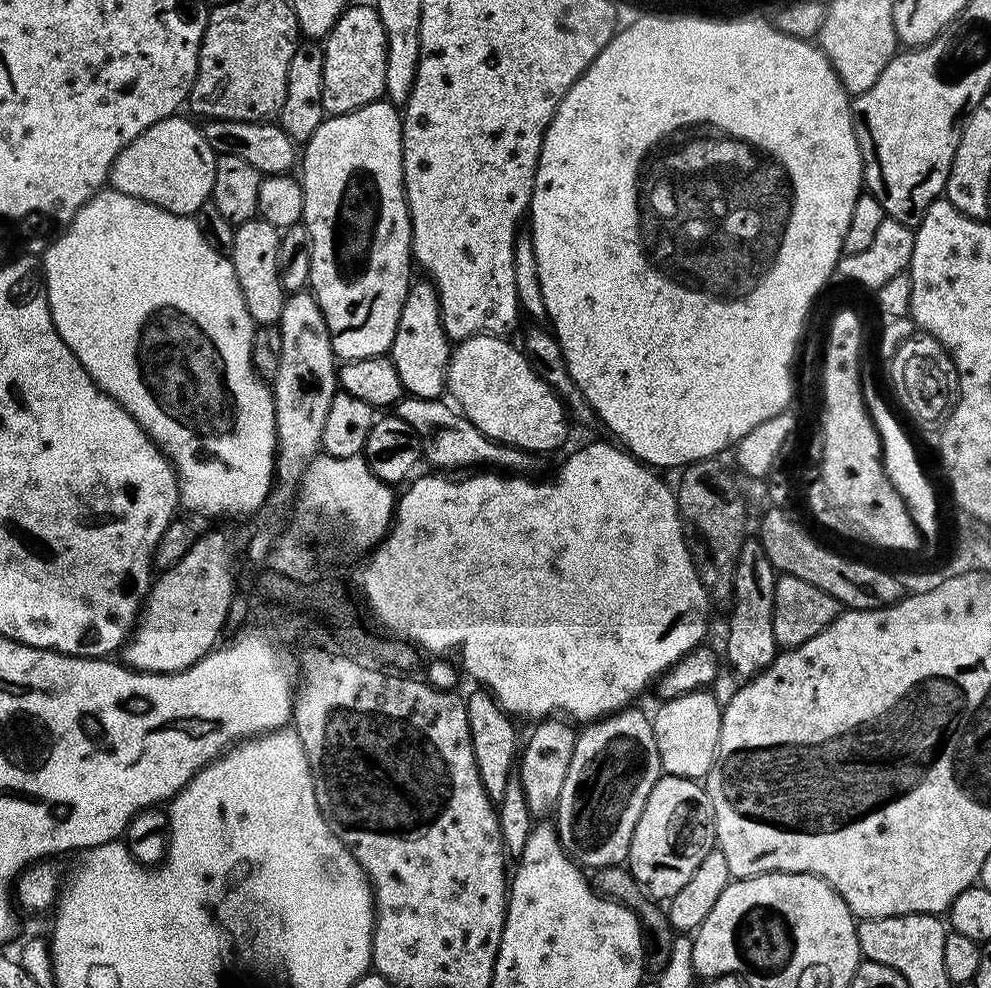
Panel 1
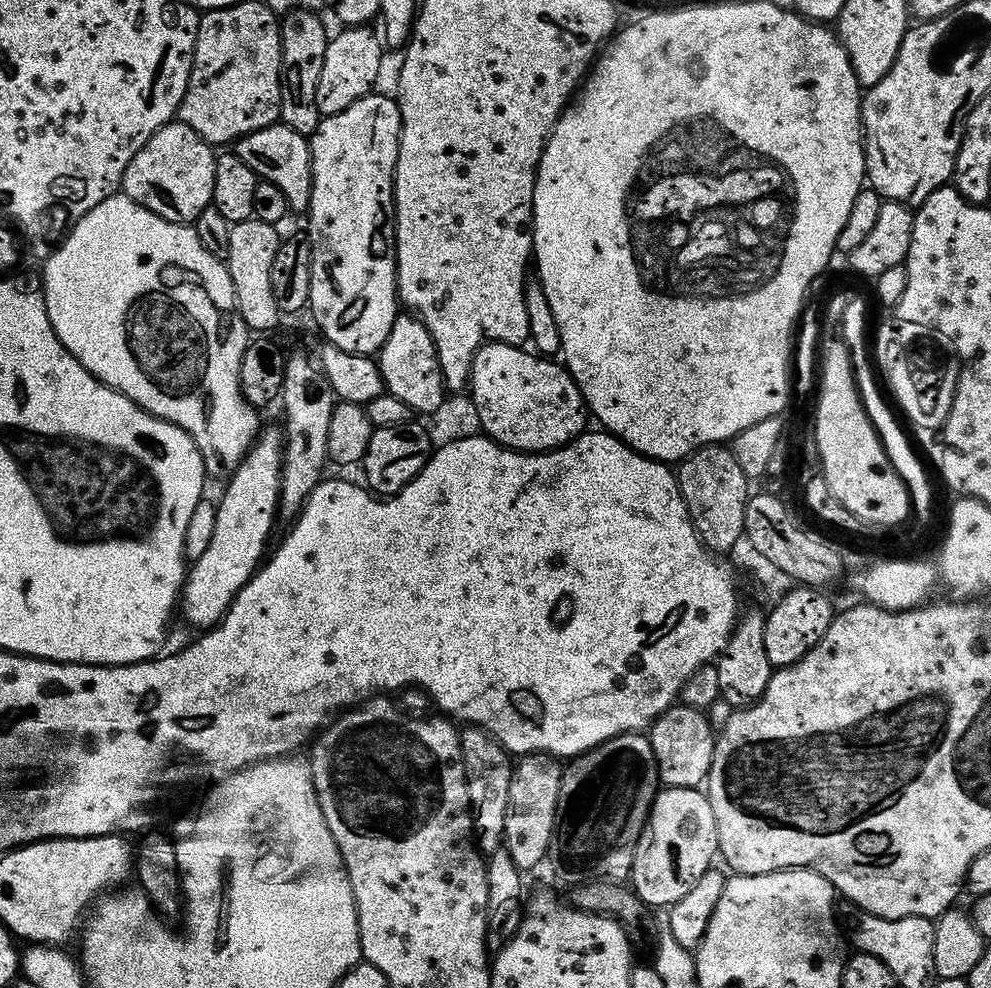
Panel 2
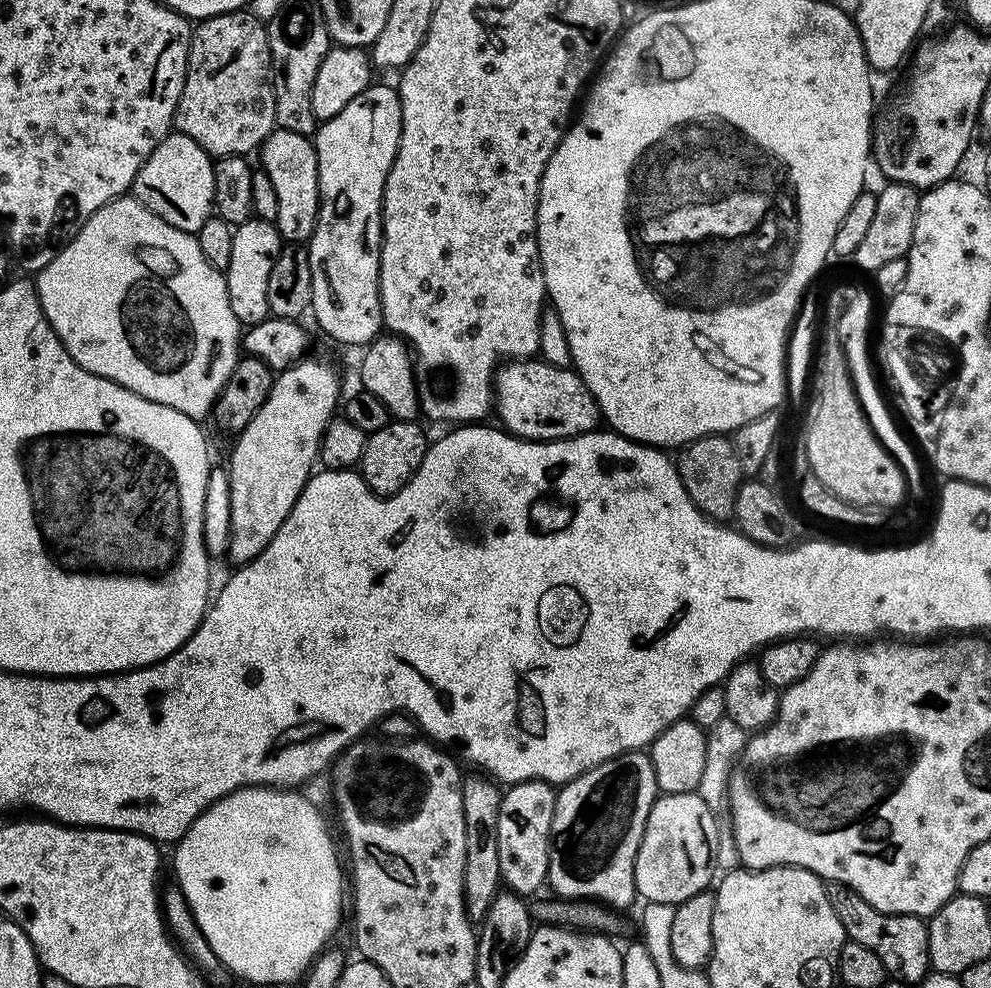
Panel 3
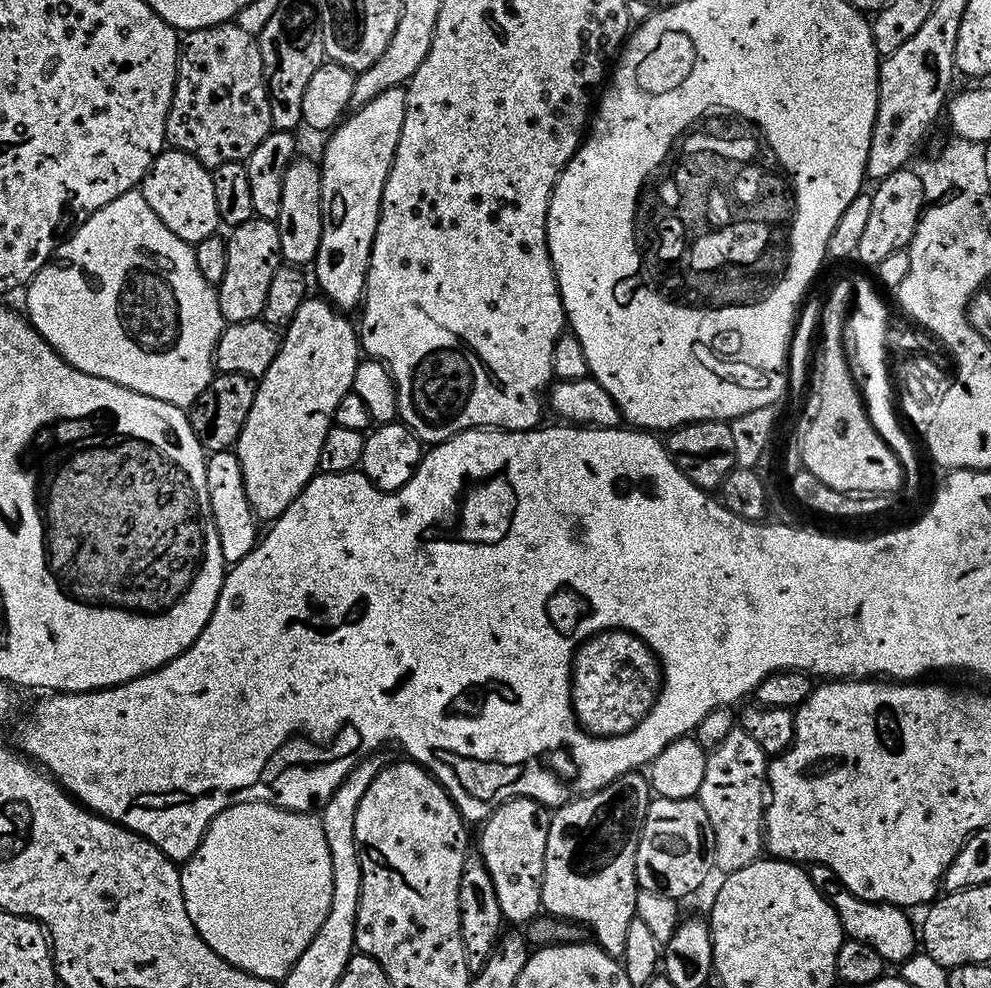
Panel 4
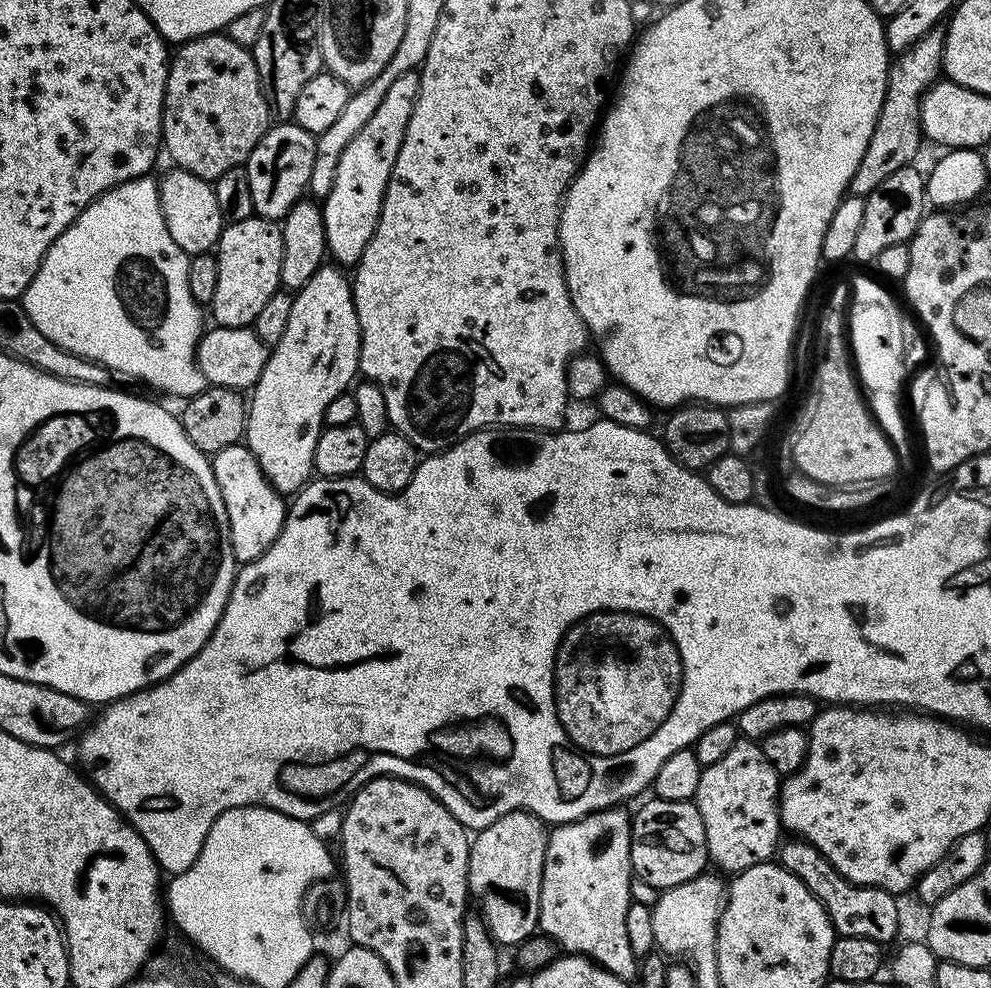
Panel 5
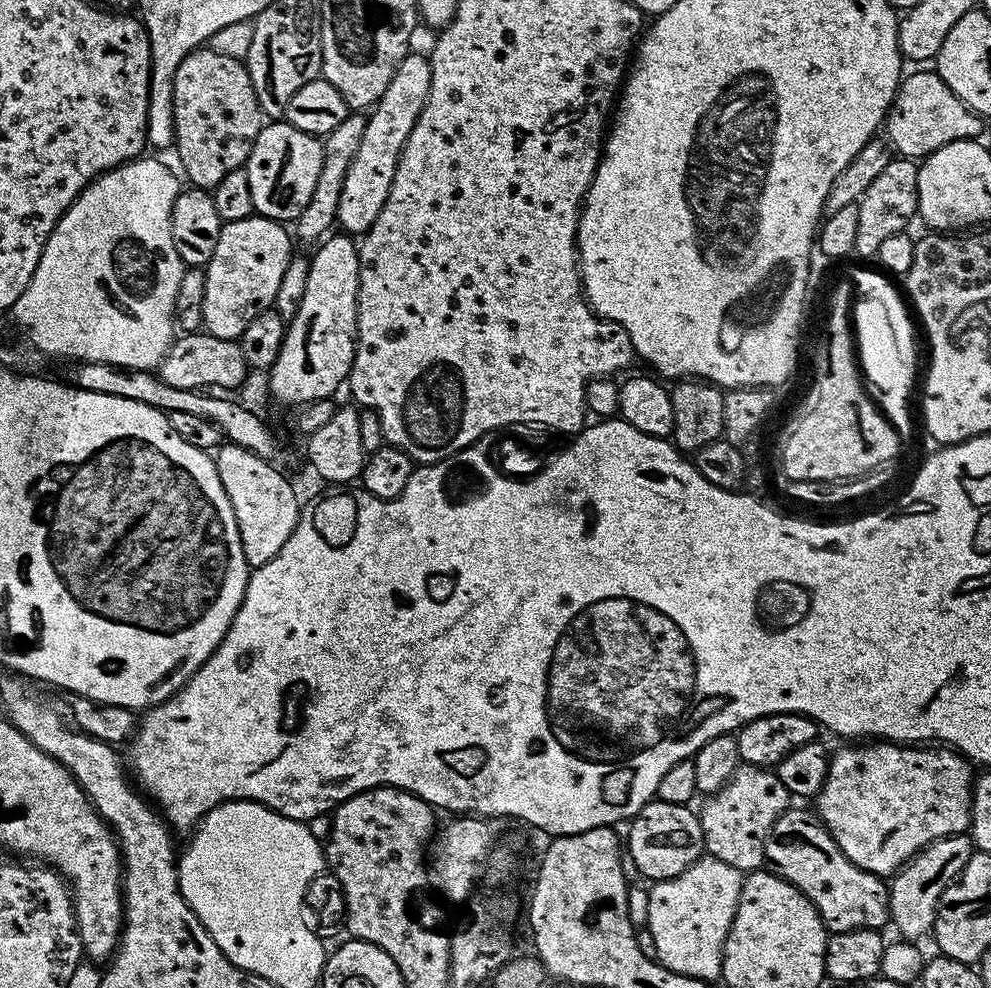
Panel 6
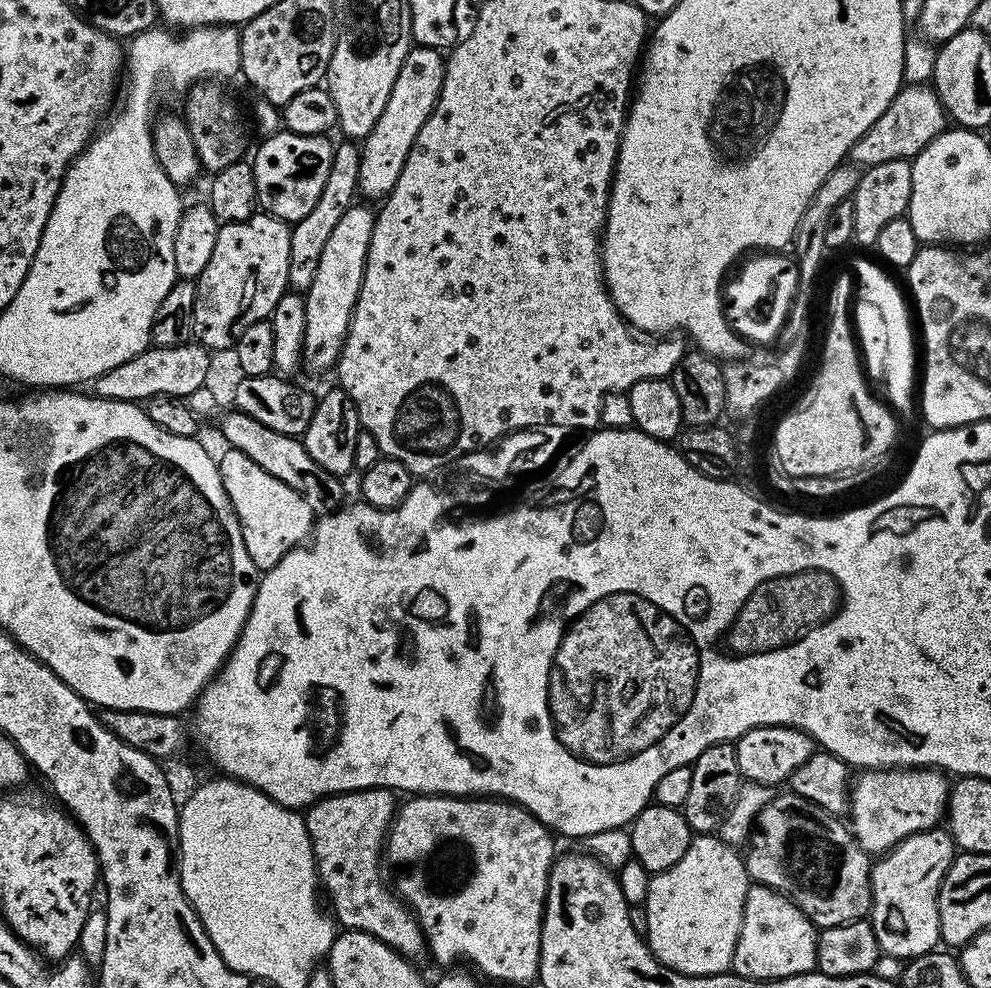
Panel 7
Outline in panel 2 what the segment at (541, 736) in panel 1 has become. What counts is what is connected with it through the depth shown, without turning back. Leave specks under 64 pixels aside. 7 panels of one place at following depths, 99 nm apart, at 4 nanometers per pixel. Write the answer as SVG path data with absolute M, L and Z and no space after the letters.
M529 752L515 761L510 778L510 802L506 806L503 845L510 858L514 858L514 866L521 870L538 867L540 859L549 855L552 831L556 825L558 790L563 777L561 761L549 752Z

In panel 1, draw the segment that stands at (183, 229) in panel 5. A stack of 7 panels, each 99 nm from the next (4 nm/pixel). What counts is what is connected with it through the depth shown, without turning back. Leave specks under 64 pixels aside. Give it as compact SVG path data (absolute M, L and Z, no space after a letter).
M180 114L167 116L165 120L160 120L138 138L134 138L130 146L123 148L112 164L110 184L117 192L144 200L147 204L156 204L176 216L195 217L196 211L212 199L214 166L218 153L206 142L203 131L182 117Z

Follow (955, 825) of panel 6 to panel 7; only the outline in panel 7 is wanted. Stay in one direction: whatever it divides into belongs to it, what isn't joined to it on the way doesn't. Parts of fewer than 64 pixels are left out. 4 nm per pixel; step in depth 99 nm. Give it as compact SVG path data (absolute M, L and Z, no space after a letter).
M873 768L859 773L851 781L850 799L847 815L850 819L850 831L856 837L861 850L879 858L898 842L910 838L919 832L937 827L945 819L948 810L950 780L945 773L936 768Z

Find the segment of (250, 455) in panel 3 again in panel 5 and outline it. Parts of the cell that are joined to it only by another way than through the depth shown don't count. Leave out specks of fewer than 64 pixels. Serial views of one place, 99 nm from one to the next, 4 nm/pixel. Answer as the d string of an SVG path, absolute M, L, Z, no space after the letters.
M335 263L321 264L314 278L310 278L310 282L306 282L306 286L293 295L286 334L282 334L282 338L271 345L262 378L258 378L255 388L250 392L246 447L254 454L258 466L262 466L262 474L266 474L266 478L281 494L295 494L313 479L314 446L318 446L318 438L325 427L326 406L330 406L338 394L349 391L358 376L360 323L352 301L349 277L344 277L339 271L343 272Z

